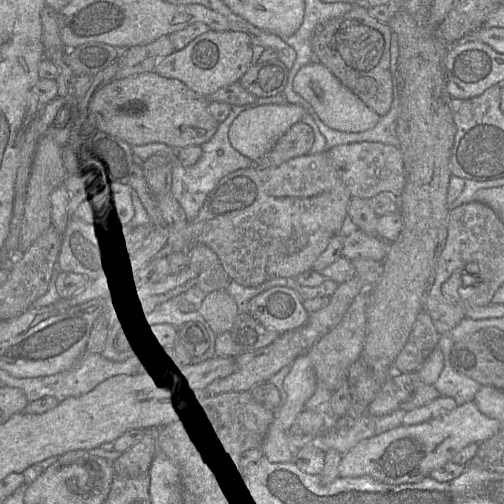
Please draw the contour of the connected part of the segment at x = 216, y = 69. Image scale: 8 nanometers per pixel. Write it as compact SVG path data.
M210 30L197 36L183 49L174 51L157 64L154 72L178 79L188 88L203 96L210 96L222 87L239 82L252 65L253 44L250 37L240 31Z

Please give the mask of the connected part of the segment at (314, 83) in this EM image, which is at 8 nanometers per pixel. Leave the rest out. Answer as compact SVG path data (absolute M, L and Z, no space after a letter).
M311 62L300 68L294 77L293 89L309 102L319 118L334 130L363 132L375 127L381 119L381 116L370 109L321 63Z

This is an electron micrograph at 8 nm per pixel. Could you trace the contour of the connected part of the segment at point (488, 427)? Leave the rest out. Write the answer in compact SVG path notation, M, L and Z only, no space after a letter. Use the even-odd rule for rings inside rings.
M474 401L466 402L421 424L400 425L360 441L343 455L339 464L339 477L368 476L390 485L419 482L433 470L451 462L452 457L465 446L480 444L500 429L500 422L481 413Z

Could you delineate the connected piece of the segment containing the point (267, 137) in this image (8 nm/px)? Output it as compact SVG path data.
M268 104L243 111L231 124L228 132L232 147L251 161L257 161L268 153L294 124L301 121L306 111L296 104Z

